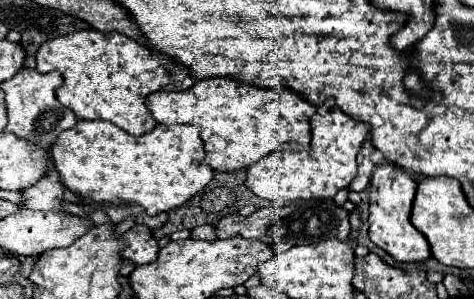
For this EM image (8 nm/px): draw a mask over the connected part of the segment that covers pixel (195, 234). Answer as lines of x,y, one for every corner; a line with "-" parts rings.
208,224
201,225
193,229
191,231
191,237
195,239
201,239
207,241
213,241
217,238
215,234
214,226

